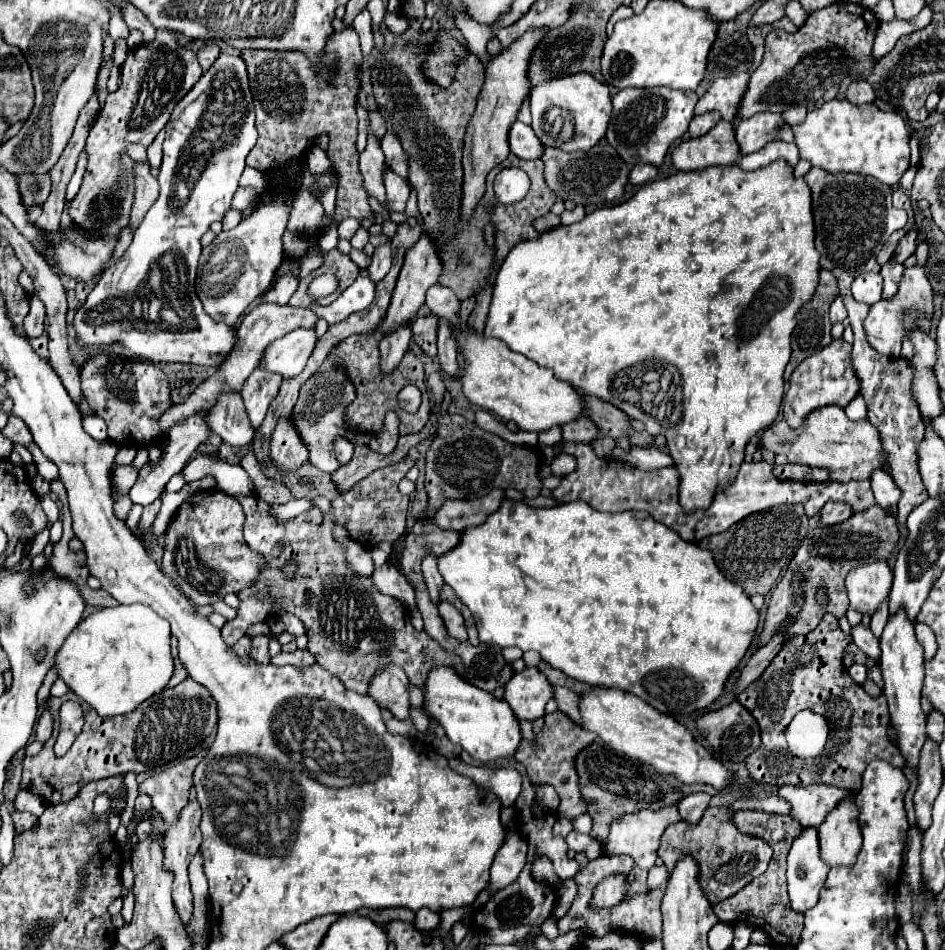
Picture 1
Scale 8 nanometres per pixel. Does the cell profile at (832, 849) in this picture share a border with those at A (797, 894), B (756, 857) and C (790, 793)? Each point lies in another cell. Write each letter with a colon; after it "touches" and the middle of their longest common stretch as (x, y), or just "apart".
A: touches (818, 851)
B: apart
C: touches (832, 809)

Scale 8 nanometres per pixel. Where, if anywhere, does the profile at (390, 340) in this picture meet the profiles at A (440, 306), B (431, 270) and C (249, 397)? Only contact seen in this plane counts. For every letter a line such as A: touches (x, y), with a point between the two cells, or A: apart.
A: apart
B: touches (397, 326)
C: apart

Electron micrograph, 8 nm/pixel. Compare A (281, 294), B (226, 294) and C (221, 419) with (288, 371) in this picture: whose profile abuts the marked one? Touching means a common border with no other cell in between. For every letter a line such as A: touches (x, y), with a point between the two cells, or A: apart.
A: apart
B: apart
C: apart

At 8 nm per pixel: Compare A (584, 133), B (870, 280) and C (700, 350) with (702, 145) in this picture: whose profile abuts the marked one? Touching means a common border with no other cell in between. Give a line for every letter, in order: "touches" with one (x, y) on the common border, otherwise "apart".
A: apart
B: apart
C: touches (707, 167)

